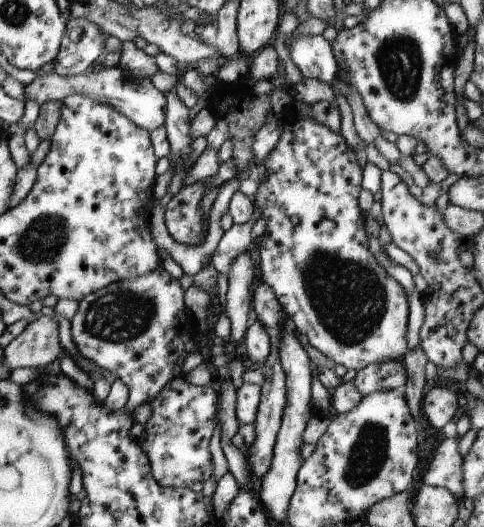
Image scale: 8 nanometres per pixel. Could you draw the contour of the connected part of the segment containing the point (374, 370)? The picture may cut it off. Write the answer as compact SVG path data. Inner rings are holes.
M385 361L363 367L356 372L352 381L357 393L363 396L379 389L402 389L405 377L407 373L402 361Z

